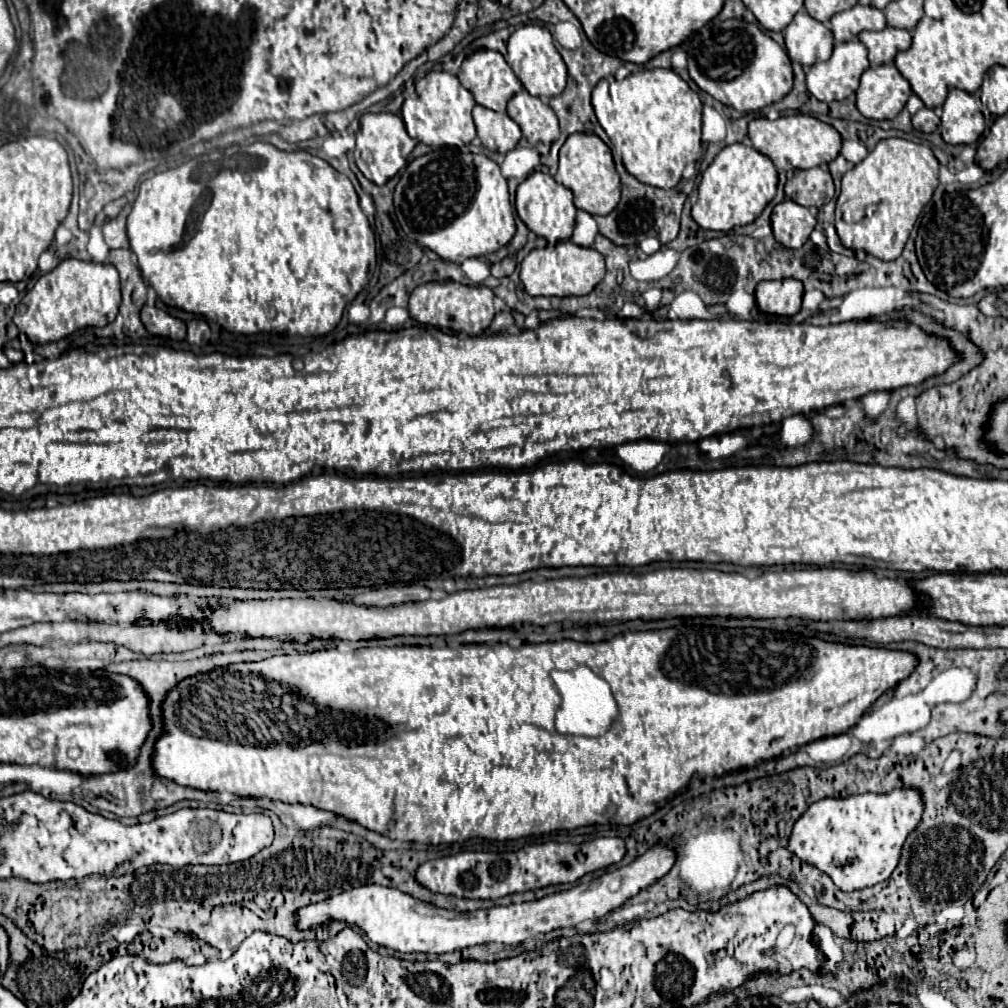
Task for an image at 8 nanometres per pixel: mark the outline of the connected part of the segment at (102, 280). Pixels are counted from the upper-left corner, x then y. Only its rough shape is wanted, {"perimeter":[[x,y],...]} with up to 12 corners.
{"perimeter":[[63,259],[17,305],[31,343],[105,327],[121,305],[109,263]]}

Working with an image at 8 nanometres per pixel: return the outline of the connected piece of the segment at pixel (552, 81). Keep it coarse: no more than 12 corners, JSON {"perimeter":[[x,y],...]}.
{"perimeter":[[519,27],[507,63],[535,95],[551,99],[567,83],[553,37]]}

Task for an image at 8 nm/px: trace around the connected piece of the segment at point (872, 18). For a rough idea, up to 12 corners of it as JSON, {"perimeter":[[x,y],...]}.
{"perimeter":[[855,5],[831,17],[837,41],[885,29],[875,7]]}

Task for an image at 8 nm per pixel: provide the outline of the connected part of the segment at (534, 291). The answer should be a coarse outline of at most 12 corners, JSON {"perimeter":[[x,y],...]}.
{"perimeter":[[559,241],[521,263],[529,295],[589,295],[605,277],[591,247]]}

